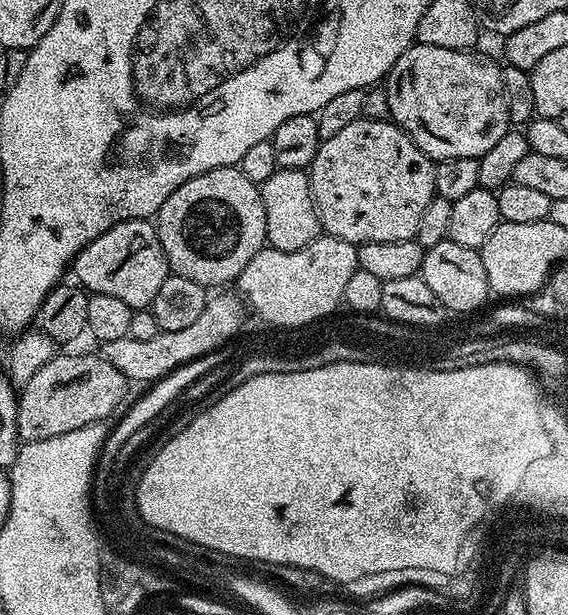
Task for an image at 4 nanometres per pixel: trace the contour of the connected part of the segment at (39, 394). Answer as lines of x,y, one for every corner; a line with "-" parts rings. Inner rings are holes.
95,354
95,356
52,355
51,360
45,362
41,366
41,370
37,370
37,374
33,374
27,379
26,384
22,385
21,391
18,393
17,430
20,441
30,442
57,438
61,434
81,430
81,426
106,421
108,419
106,416
122,402
127,387
129,387
127,377
123,376
121,370
117,370
117,366
110,364
101,354

